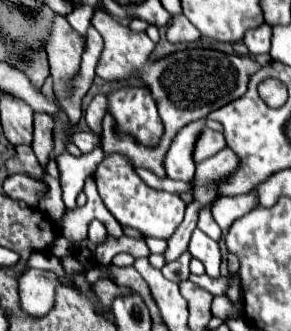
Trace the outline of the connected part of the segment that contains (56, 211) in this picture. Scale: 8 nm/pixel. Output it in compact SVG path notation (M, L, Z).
M44 173L44 175L40 177L40 181L48 187L48 191L42 195L38 209L40 209L42 213L46 213L52 221L58 221L58 219L64 215L64 211L66 211L64 201L62 201L60 183L58 183L58 179L54 179L54 177L48 175L48 173Z

